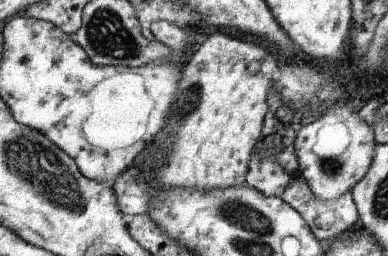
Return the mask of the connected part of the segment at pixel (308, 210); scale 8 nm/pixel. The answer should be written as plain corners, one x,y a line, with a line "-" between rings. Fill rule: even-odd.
298,178
290,183
282,197
290,203
290,206
302,213
318,240
334,240
334,238
340,238
340,236
361,227
359,210
352,190
336,200
320,200
320,198
316,198
316,194
312,192
309,184
304,179

